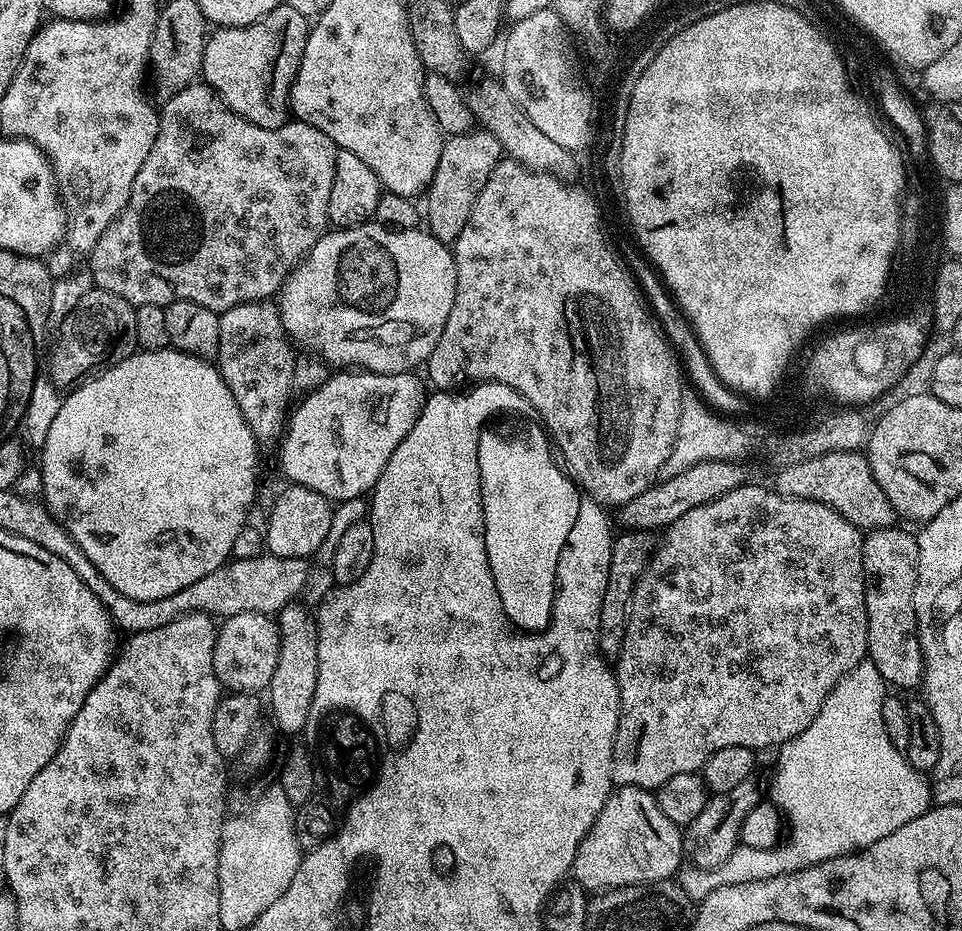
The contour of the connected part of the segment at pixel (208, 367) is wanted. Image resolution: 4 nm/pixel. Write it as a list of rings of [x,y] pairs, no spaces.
[[[171,346],[153,352],[137,350],[114,367],[105,368],[103,372],[75,385],[61,399],[58,414],[46,434],[46,442],[38,450],[38,467],[43,486],[42,503],[67,530],[70,538],[74,538],[82,554],[94,562],[98,574],[102,574],[102,578],[114,586],[114,590],[126,594],[126,598],[166,598],[166,594],[178,594],[178,590],[198,582],[198,578],[206,578],[206,574],[228,563],[232,551],[238,547],[238,534],[250,520],[248,507],[255,505],[258,500],[256,479],[260,476],[260,452],[256,446],[258,439],[246,418],[242,418],[242,410],[238,410],[238,402],[234,402],[234,394],[230,394],[230,386],[226,386],[220,377],[220,369],[215,363],[177,352]]]

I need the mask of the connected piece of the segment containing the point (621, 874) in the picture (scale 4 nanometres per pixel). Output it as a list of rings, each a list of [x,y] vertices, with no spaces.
[[[620,786],[608,797],[602,814],[580,843],[571,875],[585,893],[603,894],[613,888],[667,881],[681,871],[683,856],[681,825],[666,818],[659,799],[649,789]]]

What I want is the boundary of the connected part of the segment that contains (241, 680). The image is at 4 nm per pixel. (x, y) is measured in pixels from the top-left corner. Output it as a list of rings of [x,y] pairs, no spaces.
[[[247,612],[227,617],[217,633],[215,670],[221,685],[232,692],[260,694],[267,689],[278,666],[280,626],[271,615]]]

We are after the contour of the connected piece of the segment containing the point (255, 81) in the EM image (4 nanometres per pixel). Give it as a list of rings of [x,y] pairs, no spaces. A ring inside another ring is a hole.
[[[287,6],[241,28],[217,27],[204,44],[203,83],[243,120],[266,130],[282,127],[290,120],[288,93],[306,50],[309,27],[309,17]]]

